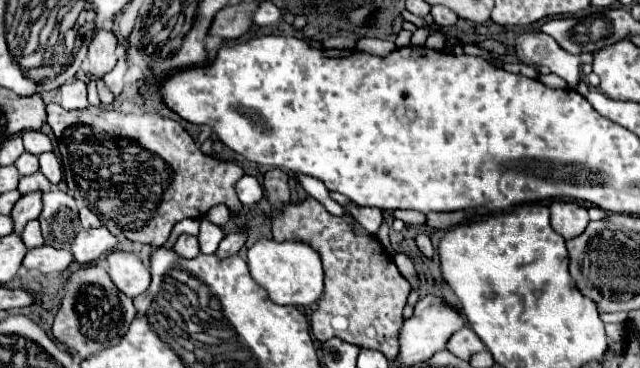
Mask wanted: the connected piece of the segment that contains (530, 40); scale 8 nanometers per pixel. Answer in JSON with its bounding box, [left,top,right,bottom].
[515,31,592,89]

